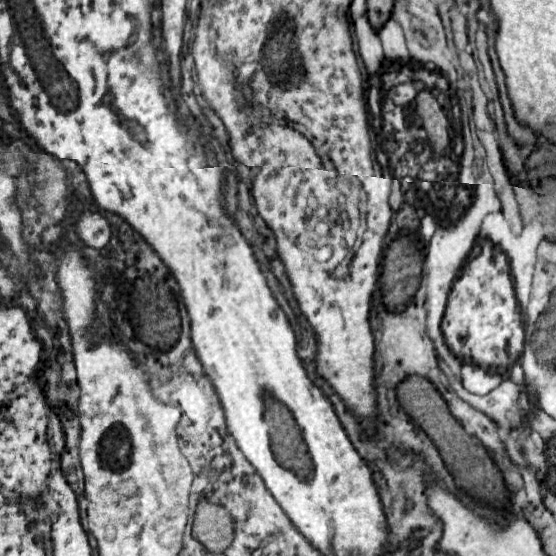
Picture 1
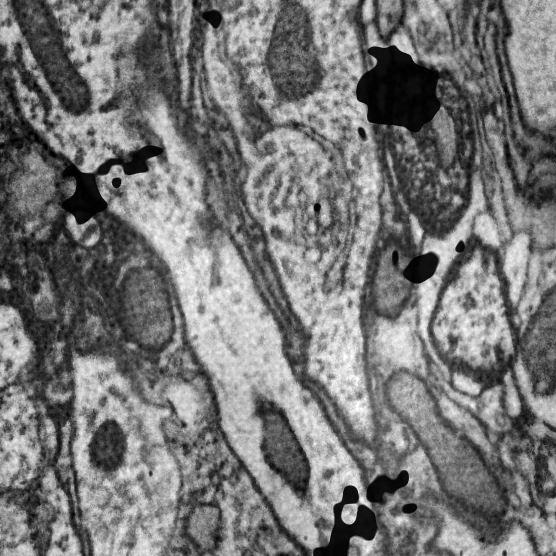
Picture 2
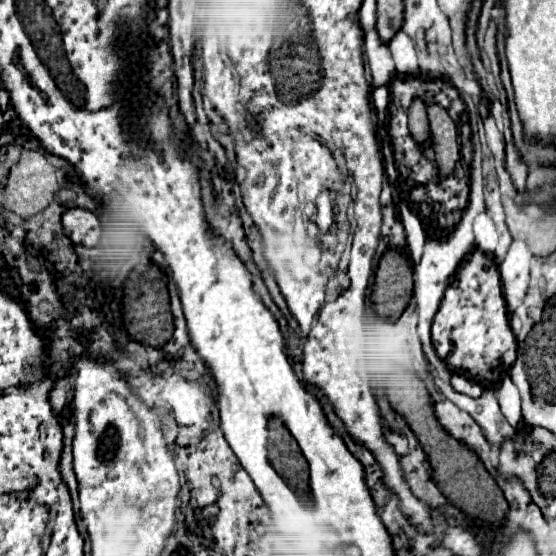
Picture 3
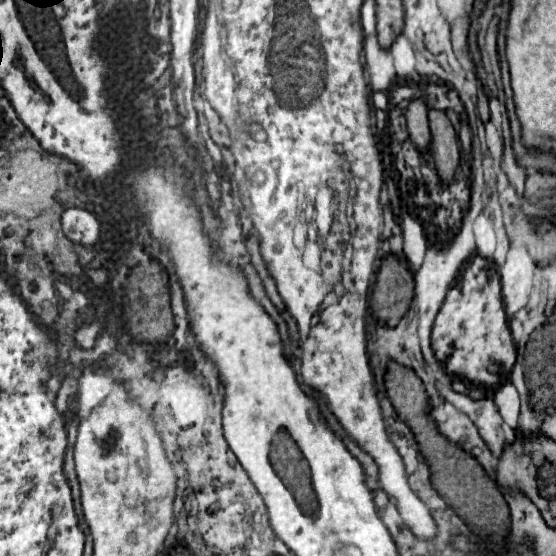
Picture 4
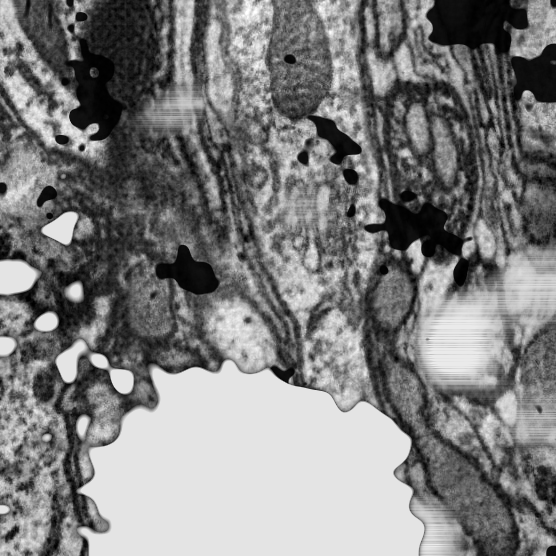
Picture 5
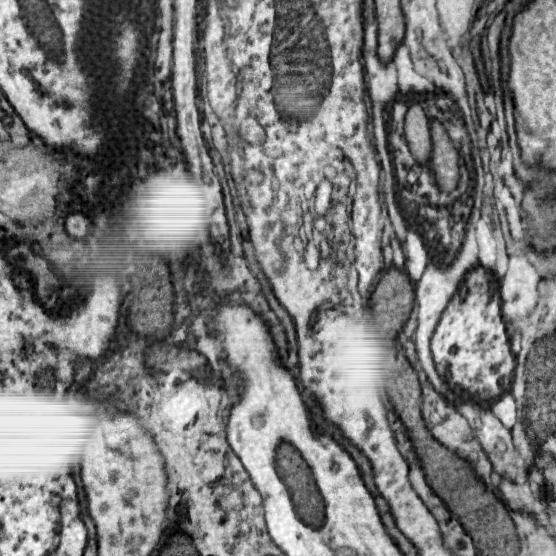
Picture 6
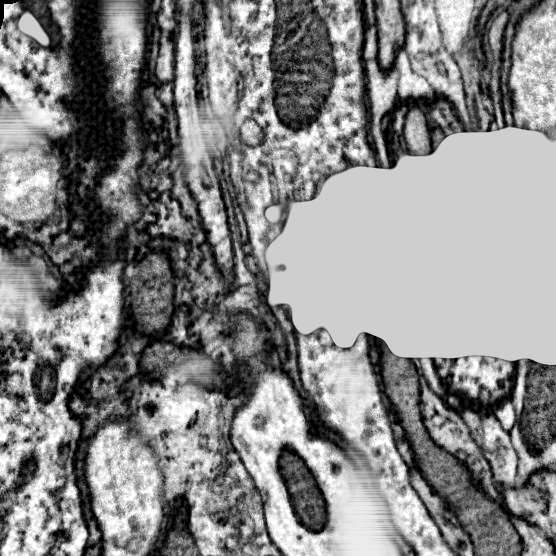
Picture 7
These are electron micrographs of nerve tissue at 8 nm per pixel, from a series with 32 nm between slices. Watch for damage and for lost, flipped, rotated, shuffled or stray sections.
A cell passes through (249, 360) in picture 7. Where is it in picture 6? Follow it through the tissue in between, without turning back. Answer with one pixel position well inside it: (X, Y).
(269, 412)

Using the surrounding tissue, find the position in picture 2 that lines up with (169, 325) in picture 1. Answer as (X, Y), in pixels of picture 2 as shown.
(160, 324)

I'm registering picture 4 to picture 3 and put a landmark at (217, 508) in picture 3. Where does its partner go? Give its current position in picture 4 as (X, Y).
(217, 508)

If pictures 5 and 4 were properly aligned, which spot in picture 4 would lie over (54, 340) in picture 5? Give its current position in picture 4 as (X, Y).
(54, 340)

